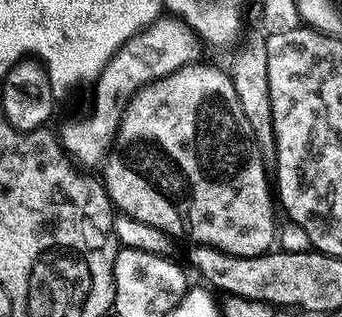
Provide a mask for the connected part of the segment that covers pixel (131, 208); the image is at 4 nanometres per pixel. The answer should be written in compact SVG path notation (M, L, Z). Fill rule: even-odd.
M196 62L181 66L173 74L157 78L144 85L130 100L126 101L123 116L119 119L119 128L115 132L113 147L107 152L101 165L103 186L107 190L107 197L112 205L122 215L137 218L137 222L149 222L149 226L157 226L165 230L172 238L188 236L189 239L196 240L194 242L196 245L216 248L222 252L228 252L231 256L261 256L265 252L272 251L277 240L277 223L275 224L277 204L273 199L269 168L264 164L257 142L252 137L249 122L245 119L245 113L241 111L241 102L237 102L237 90L233 90L230 75L224 69L222 72L211 64L203 63Z

